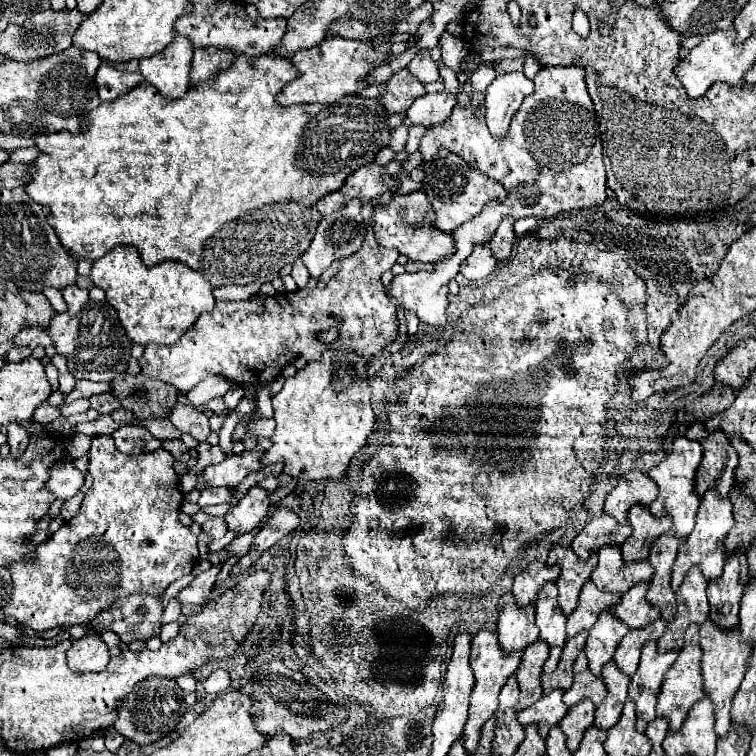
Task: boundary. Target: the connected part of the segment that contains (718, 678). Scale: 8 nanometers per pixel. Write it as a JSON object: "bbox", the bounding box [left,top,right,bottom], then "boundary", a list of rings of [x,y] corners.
{"bbox":[699,620,751,738],"boundary":[[[707,620],[705,624],[701,624],[699,628],[699,646],[703,650],[701,656],[701,676],[703,676],[703,690],[705,694],[711,698],[713,702],[713,712],[715,712],[715,734],[721,738],[725,736],[725,732],[729,732],[731,728],[731,720],[729,720],[729,710],[731,710],[731,700],[737,692],[737,688],[741,686],[743,674],[745,674],[745,664],[749,660],[749,652],[751,648],[741,642],[739,638],[739,630],[723,630],[717,624],[711,624],[711,620]]]}

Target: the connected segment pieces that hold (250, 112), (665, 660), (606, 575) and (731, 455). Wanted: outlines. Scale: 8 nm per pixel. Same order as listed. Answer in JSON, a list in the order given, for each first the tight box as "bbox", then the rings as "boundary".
[{"bbox":[25,56,389,288],"boundary":[[[237,56],[233,60],[233,66],[229,70],[219,72],[219,76],[193,86],[187,90],[187,94],[181,100],[165,100],[149,82],[141,82],[133,90],[129,90],[125,96],[113,100],[113,102],[103,102],[99,104],[85,120],[81,122],[81,130],[77,134],[71,132],[57,132],[57,134],[41,134],[35,136],[35,148],[41,152],[31,170],[29,184],[25,186],[27,194],[31,200],[37,204],[43,204],[49,208],[47,220],[57,232],[61,244],[67,248],[73,258],[89,258],[97,260],[105,256],[111,248],[115,246],[133,246],[141,254],[143,262],[147,266],[155,266],[163,260],[179,260],[187,264],[189,268],[201,272],[207,276],[209,284],[213,288],[219,286],[229,286],[229,284],[251,284],[257,280],[265,280],[273,272],[281,270],[285,264],[293,264],[301,252],[305,252],[315,236],[317,224],[321,220],[321,214],[315,208],[315,202],[341,188],[345,178],[357,170],[359,166],[365,166],[373,162],[375,154],[389,144],[389,126],[387,126],[387,114],[383,106],[375,98],[363,98],[360,96],[348,95],[341,101],[333,104],[299,104],[299,106],[289,106],[283,108],[275,102],[275,96],[281,92],[281,88],[295,80],[299,76],[297,68],[291,64],[289,58],[281,56]]]},{"bbox":[629,642,677,732],"boundary":[[[649,642],[641,652],[641,662],[637,672],[631,678],[629,684],[629,698],[635,704],[637,724],[635,728],[639,732],[645,732],[647,724],[655,718],[655,704],[657,704],[657,692],[661,690],[661,682],[665,672],[673,666],[677,660],[677,652],[657,652],[657,644]]]},{"bbox":[591,546,653,596],"boundary":[[[605,546],[599,550],[599,564],[591,574],[591,580],[599,590],[621,596],[631,586],[649,582],[649,576],[653,576],[653,568],[649,568],[647,560],[625,564],[621,560],[619,546]]]},{"bbox":[685,422,737,498],"boundary":[[[695,422],[685,436],[697,440],[703,446],[703,460],[695,474],[695,492],[703,496],[705,490],[715,490],[721,498],[727,498],[733,488],[733,470],[737,466],[737,452],[723,432],[709,432],[701,422]]]}]

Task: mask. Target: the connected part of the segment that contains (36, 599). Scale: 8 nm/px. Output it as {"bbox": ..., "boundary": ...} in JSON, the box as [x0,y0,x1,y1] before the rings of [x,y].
{"bbox":[3,434,199,632],"boundary":[[[101,434],[93,436],[87,456],[87,472],[91,474],[93,484],[81,502],[79,514],[39,544],[37,552],[33,552],[33,560],[7,566],[13,580],[13,594],[3,606],[3,614],[15,616],[21,626],[39,632],[57,626],[85,624],[125,594],[141,592],[161,596],[171,582],[189,574],[199,560],[195,534],[179,522],[183,492],[179,490],[179,476],[173,470],[175,460],[165,448],[145,456],[123,456],[115,448],[111,434]]]}

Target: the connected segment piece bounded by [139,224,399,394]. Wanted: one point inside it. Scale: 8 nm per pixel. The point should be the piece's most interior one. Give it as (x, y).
(251, 342)

